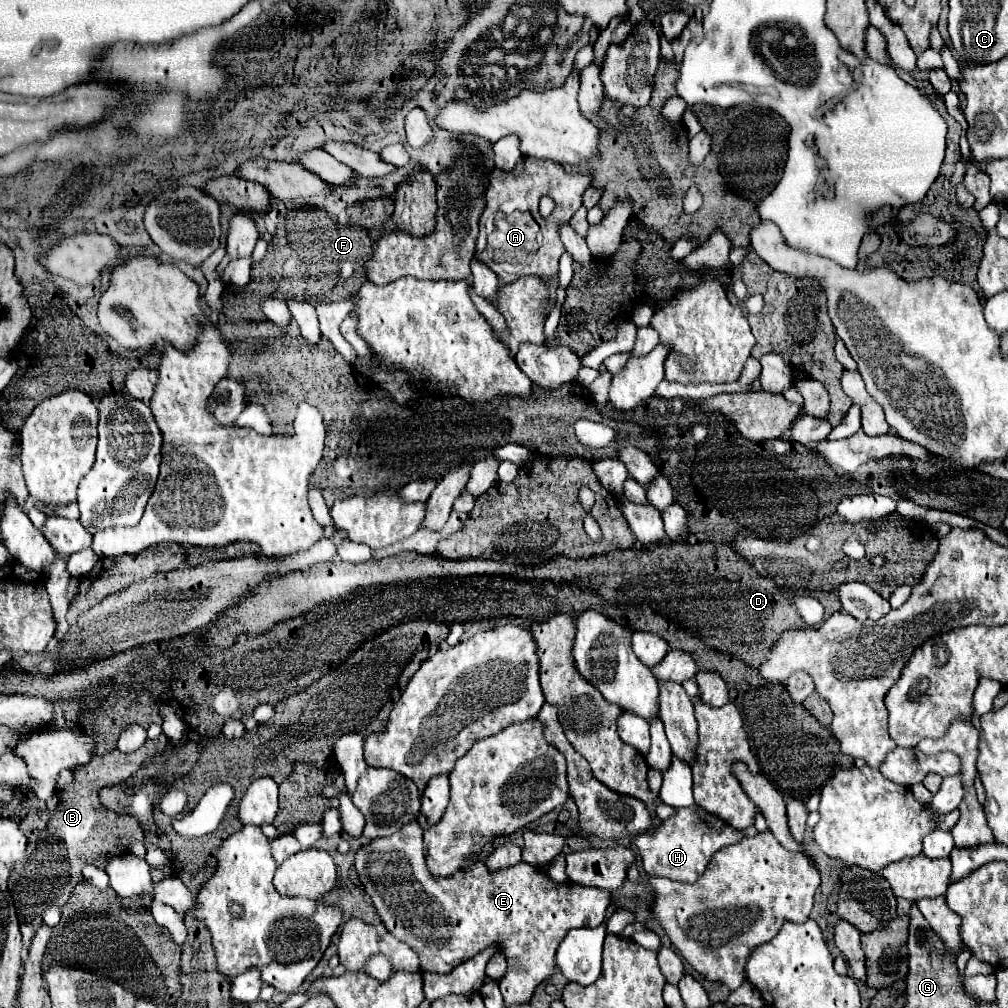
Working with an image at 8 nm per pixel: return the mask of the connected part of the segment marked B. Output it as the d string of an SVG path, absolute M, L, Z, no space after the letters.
M161 734L155 740L147 740L139 750L131 754L113 750L105 756L95 756L87 766L75 770L75 780L67 788L63 788L63 792L55 792L45 810L29 812L19 822L21 832L27 836L27 856L11 870L9 892L17 908L25 946L31 946L39 924L43 924L43 912L51 906L65 906L73 894L73 888L79 882L85 882L81 872L85 864L105 866L111 858L109 852L125 850L133 836L135 840L145 840L137 820L103 808L97 792L105 786L121 784L123 780L133 776L139 770L141 762L149 756L163 752L167 742L169 738Z

